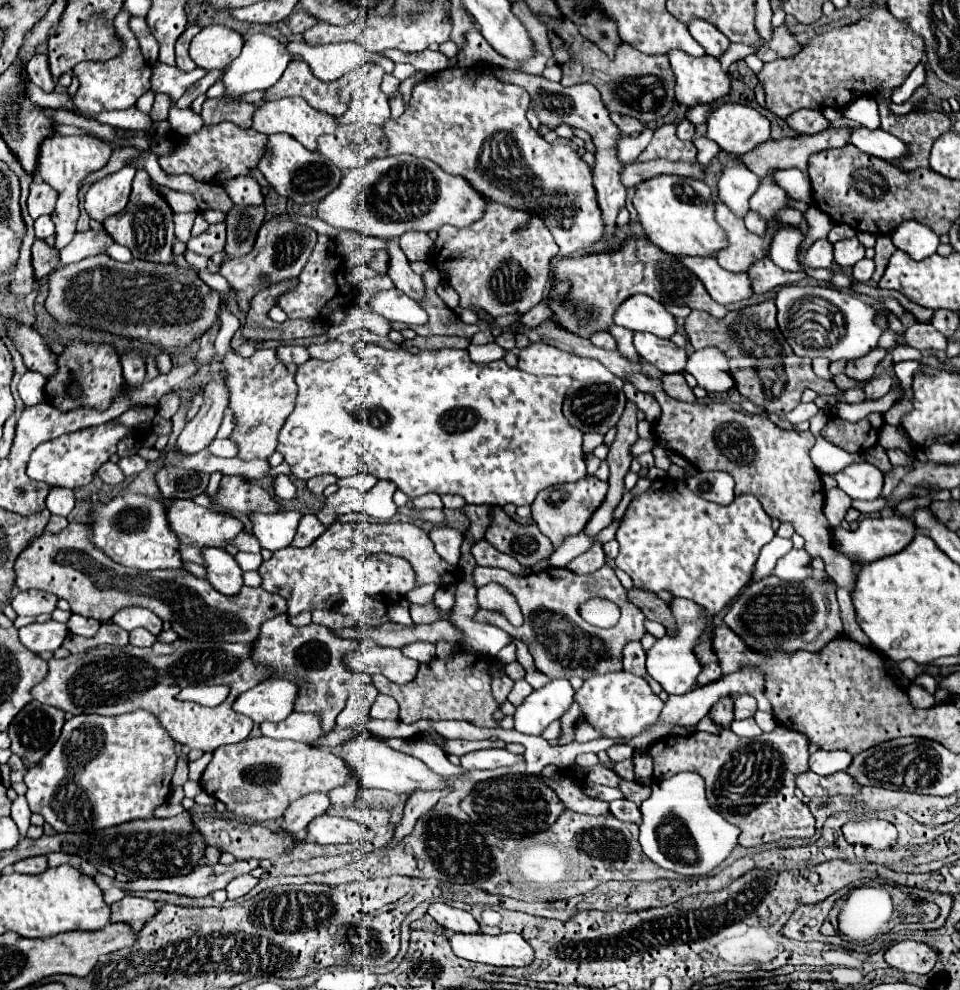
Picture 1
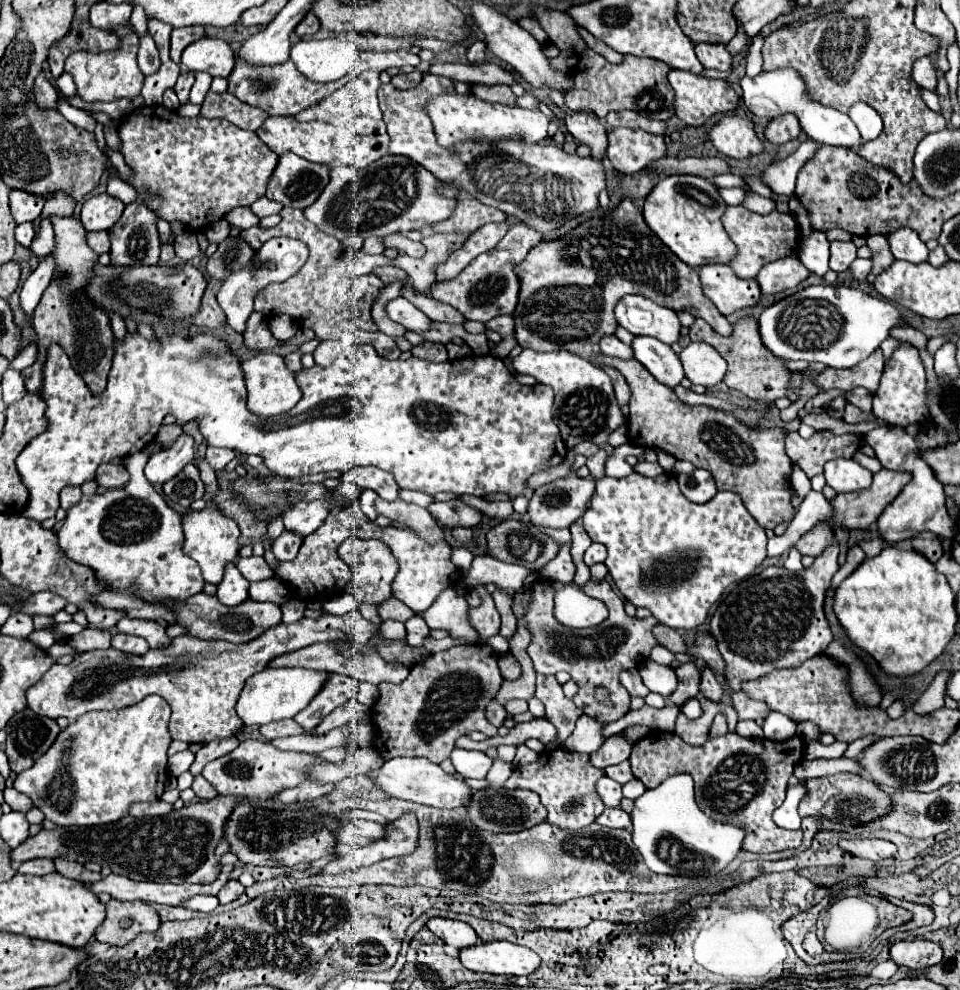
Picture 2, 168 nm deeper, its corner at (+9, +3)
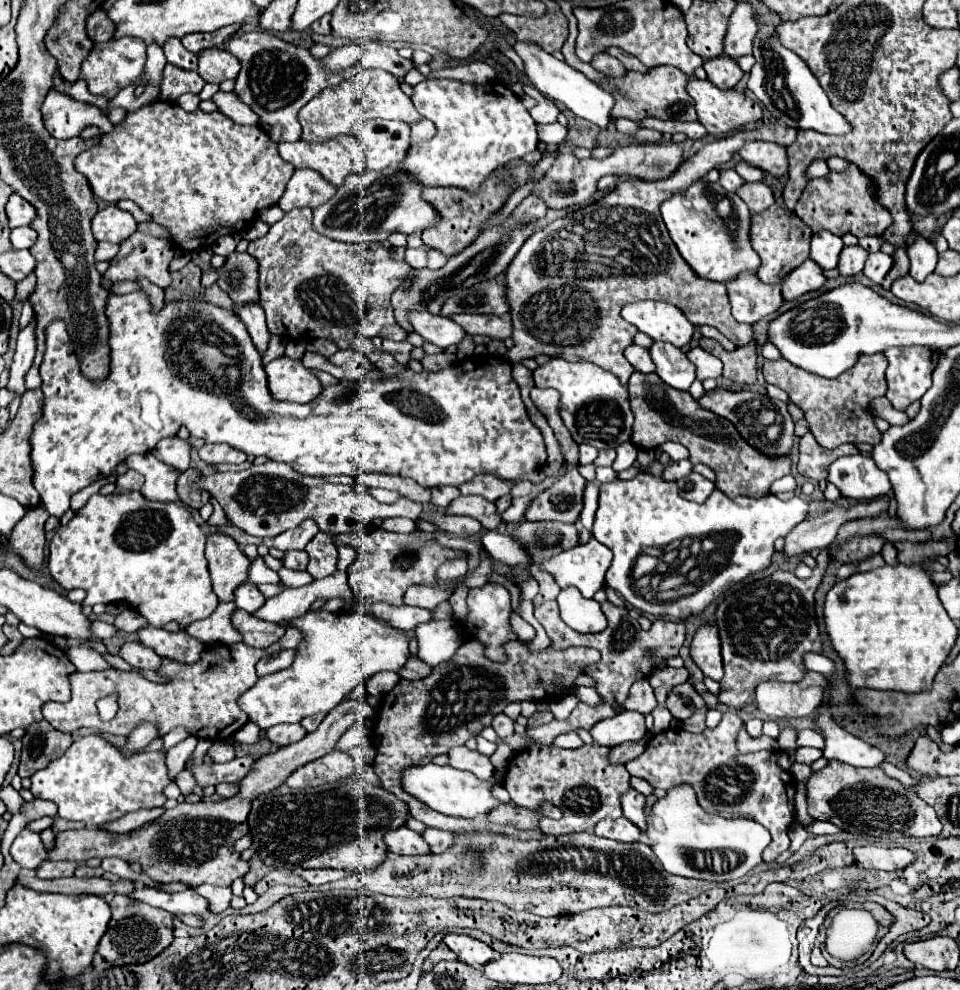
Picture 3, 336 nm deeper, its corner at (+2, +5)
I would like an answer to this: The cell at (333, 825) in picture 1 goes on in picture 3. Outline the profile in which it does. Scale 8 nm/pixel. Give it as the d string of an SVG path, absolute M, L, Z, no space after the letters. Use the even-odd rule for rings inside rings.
M396 827L396 829L386 829L384 833L384 845L392 853L402 853L402 855L422 855L428 853L428 845L422 841L422 837L408 827Z

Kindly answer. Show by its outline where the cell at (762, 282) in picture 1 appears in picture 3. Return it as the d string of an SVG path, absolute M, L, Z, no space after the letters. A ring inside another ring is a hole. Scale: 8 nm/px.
M806 259L802 265L798 265L796 269L792 269L788 275L784 275L782 279L782 297L784 299L796 299L808 291L816 291L824 285L826 277L822 273L822 269L812 261Z

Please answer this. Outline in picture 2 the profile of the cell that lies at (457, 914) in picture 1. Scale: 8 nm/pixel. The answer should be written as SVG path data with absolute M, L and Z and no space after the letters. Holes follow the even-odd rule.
M433 917L429 919L427 923L429 931L433 935L437 935L443 943L455 947L455 949L463 949L463 947L475 947L479 945L479 937L477 933L467 925L467 923L461 923L461 921L451 921L451 919L443 919L443 917Z

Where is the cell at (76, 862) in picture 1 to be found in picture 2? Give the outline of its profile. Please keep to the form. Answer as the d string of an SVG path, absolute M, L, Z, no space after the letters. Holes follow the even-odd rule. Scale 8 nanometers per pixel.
M55 859L55 867L57 867L57 873L61 873L63 877L75 879L75 881L81 881L81 883L93 883L93 881L99 881L101 879L99 873L91 873L83 865L73 863L73 861Z

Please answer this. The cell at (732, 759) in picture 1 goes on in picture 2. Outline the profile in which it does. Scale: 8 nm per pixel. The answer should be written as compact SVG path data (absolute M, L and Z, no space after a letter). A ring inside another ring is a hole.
M651 731L631 753L631 771L647 787L655 789L667 777L687 773L695 781L697 805L715 821L737 825L747 831L743 849L751 853L775 853L785 849L797 849L801 845L801 831L787 831L773 823L773 811L785 801L787 781L793 767L803 757L803 741L793 737L783 743L767 739L743 739L737 733L725 733L709 739L701 747L685 743L675 733Z

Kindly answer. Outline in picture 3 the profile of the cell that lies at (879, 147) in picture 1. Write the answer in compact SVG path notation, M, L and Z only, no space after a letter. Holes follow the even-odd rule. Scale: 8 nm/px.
M758 25L758 37L754 39L756 65L750 71L748 89L780 123L788 127L814 129L826 135L848 135L852 125L846 121L846 117L842 117L842 113L838 113L830 105L826 91L820 87L818 79L804 65L804 61L796 53L780 45L778 37L774 37L774 29L776 25Z

